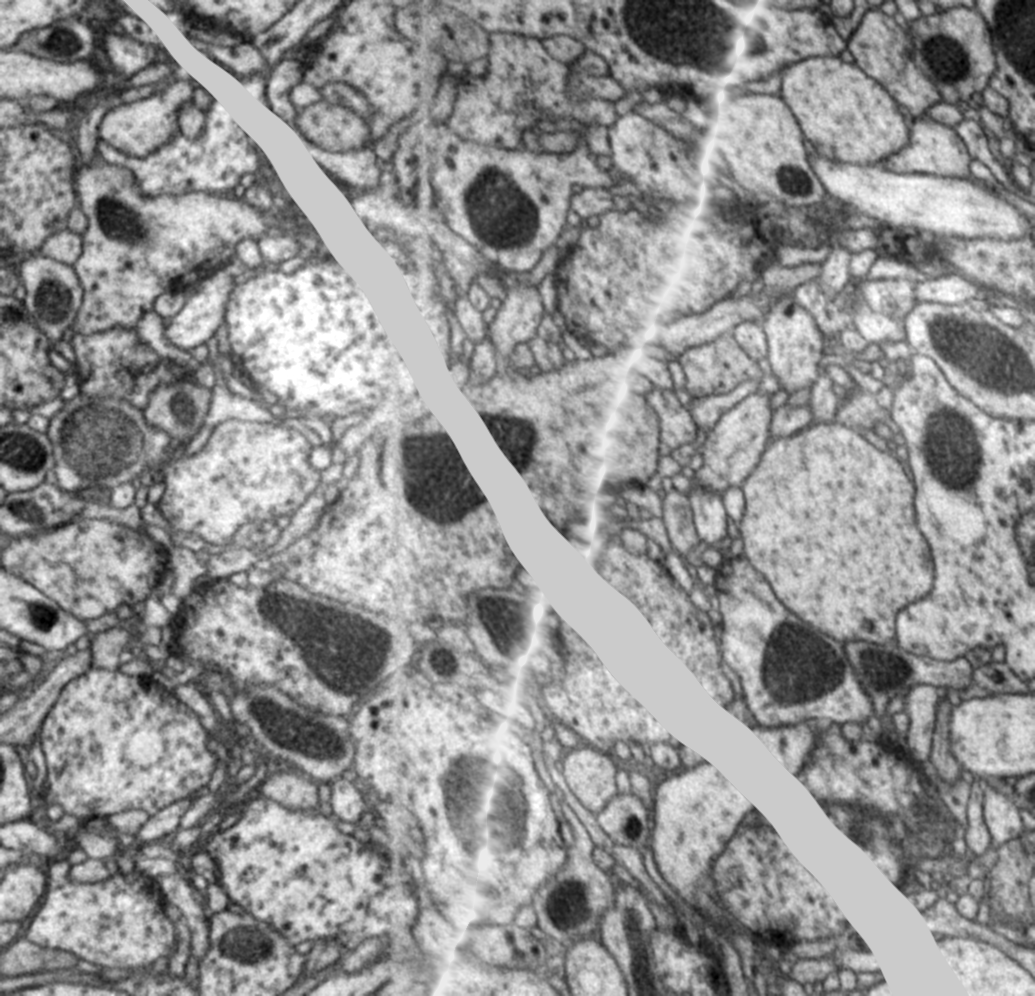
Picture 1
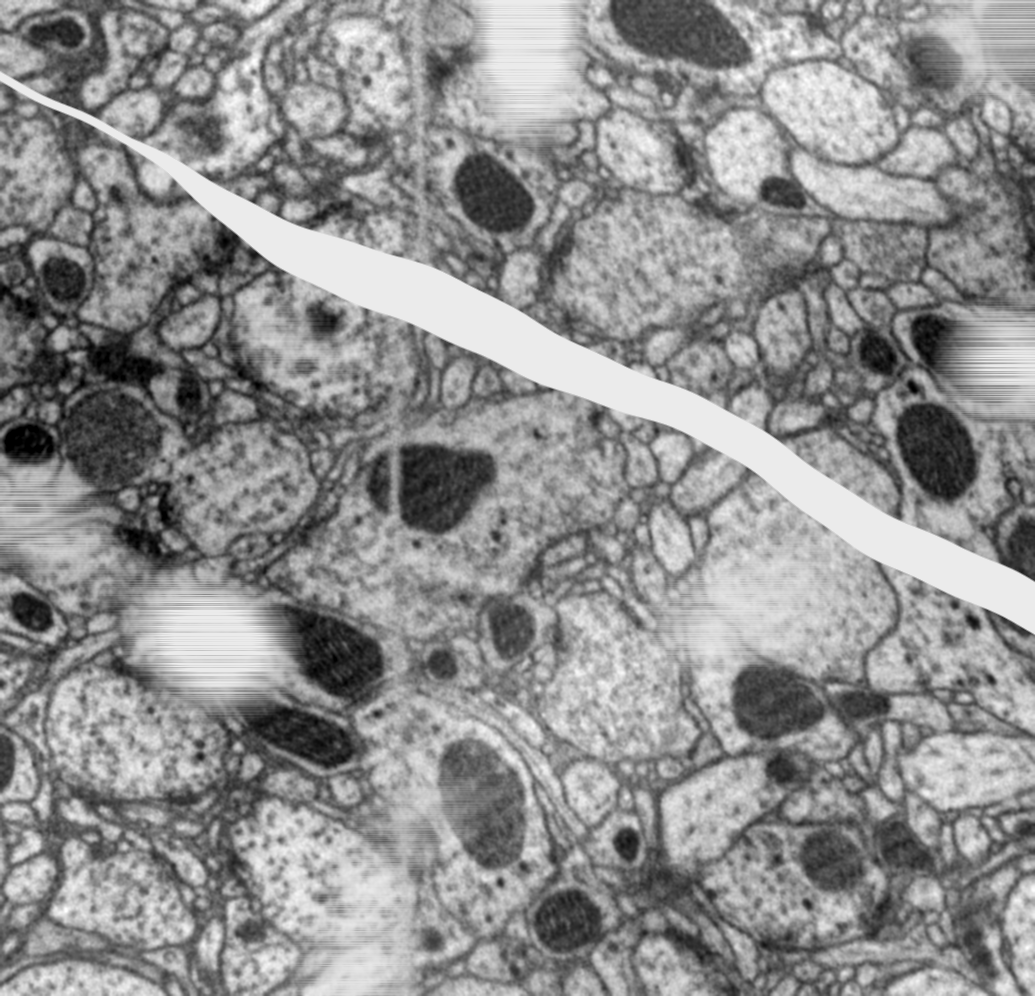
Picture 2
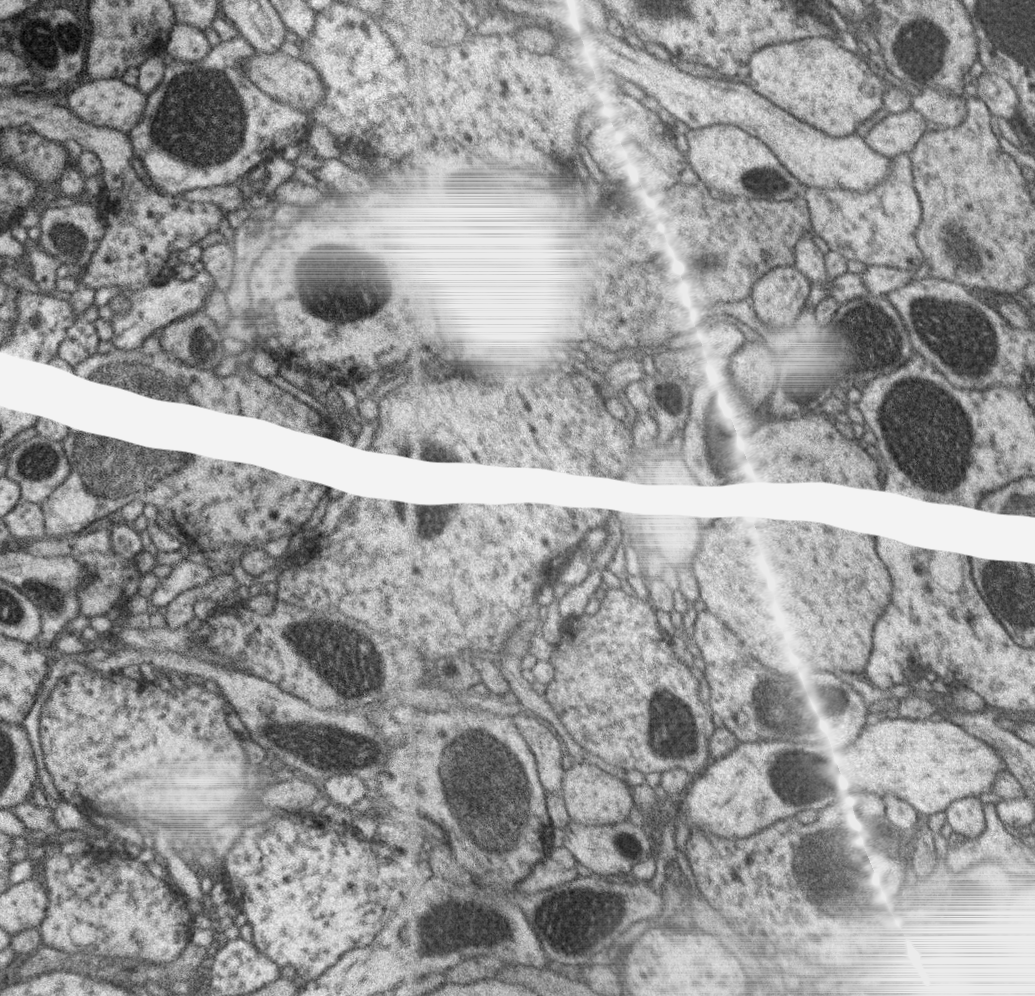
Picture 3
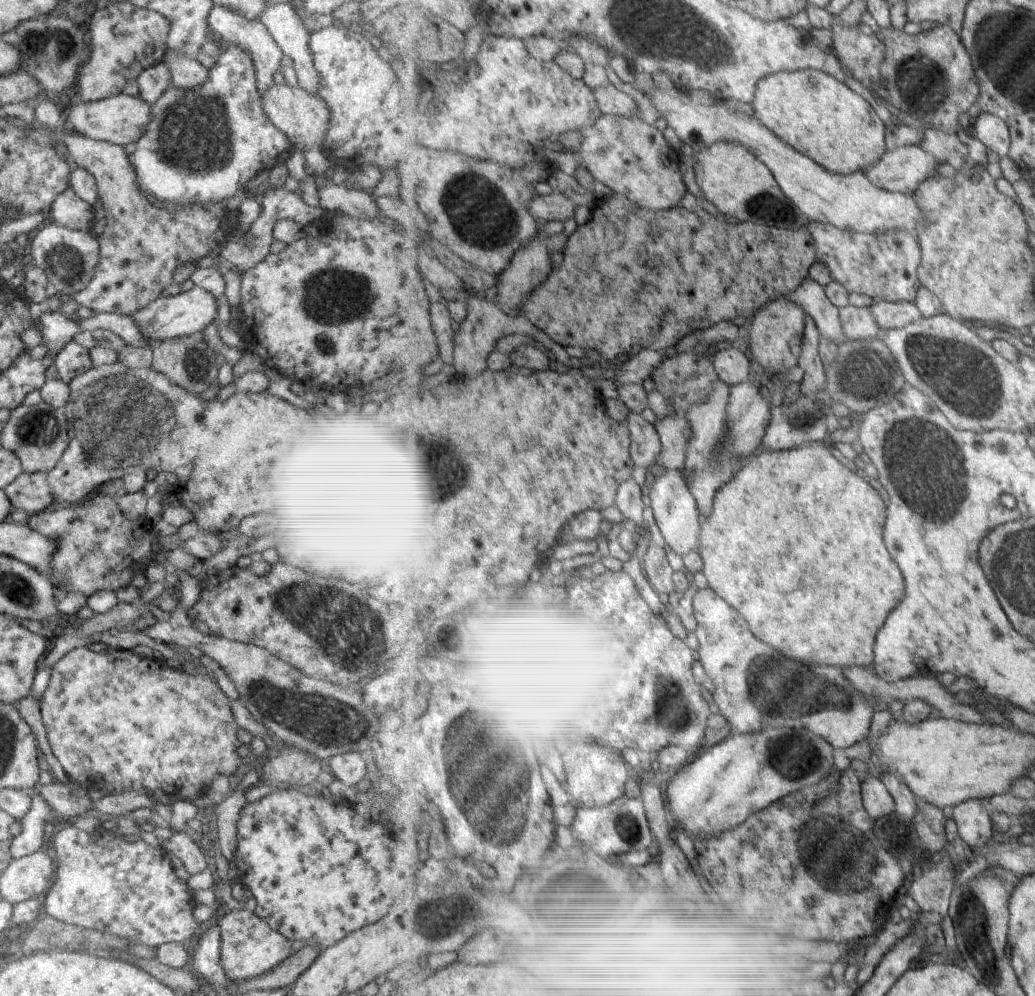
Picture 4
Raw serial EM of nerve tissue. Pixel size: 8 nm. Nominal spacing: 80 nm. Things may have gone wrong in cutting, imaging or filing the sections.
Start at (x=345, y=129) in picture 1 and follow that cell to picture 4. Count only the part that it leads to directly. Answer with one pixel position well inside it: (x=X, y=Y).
(x=303, y=117)

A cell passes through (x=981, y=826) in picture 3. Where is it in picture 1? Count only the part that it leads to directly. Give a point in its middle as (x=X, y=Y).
(x=1004, y=818)

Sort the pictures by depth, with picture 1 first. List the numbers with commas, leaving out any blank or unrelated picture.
1, 2, 4, 3

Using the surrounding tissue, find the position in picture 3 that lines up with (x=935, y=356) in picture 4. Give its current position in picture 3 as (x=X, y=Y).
(x=935, y=319)

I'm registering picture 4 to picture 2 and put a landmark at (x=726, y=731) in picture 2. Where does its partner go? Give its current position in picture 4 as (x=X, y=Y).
(x=733, y=718)

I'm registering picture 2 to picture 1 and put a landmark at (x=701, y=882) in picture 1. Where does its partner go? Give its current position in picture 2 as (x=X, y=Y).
(x=703, y=894)

